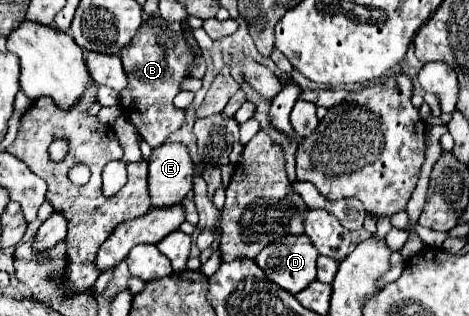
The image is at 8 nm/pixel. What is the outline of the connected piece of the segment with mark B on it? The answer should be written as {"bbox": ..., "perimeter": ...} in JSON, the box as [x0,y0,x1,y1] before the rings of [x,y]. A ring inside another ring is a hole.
{"bbox":[120,16,194,148],"perimeter":[[[148,16],[134,40],[120,50],[122,66],[128,78],[126,88],[120,92],[120,106],[128,120],[136,126],[142,140],[146,140],[152,148],[158,148],[166,142],[166,138],[176,132],[184,120],[184,110],[178,110],[172,100],[182,90],[182,82],[190,78],[190,68],[194,64],[194,52],[186,44],[184,30],[180,22],[162,20],[162,16]]]}

